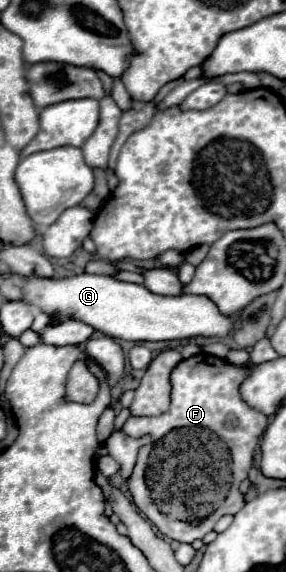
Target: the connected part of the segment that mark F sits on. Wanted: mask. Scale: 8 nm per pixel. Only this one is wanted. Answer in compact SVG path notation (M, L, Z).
M197 353L189 359L183 359L171 375L171 409L159 417L131 415L123 425L123 431L135 439L143 435L153 437L153 443L139 449L139 457L133 467L133 475L127 479L127 485L141 513L145 513L151 523L169 539L181 543L203 539L219 517L235 515L245 505L245 499L239 493L239 483L247 479L247 473L253 465L253 451L269 421L261 411L251 409L239 393L241 383L251 375L253 369L253 361L233 365L207 353Z

